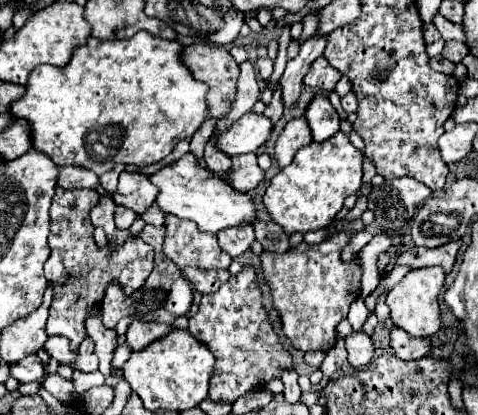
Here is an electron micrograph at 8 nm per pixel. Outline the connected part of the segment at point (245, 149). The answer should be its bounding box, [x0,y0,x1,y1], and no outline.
[217,111,273,157]

